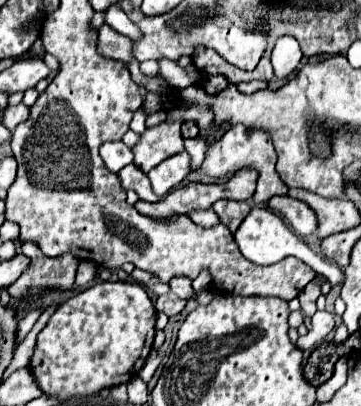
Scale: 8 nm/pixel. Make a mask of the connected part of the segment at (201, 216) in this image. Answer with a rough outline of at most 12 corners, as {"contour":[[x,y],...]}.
{"contour":[[192,211],[196,225],[214,227],[220,223],[214,211]]}

